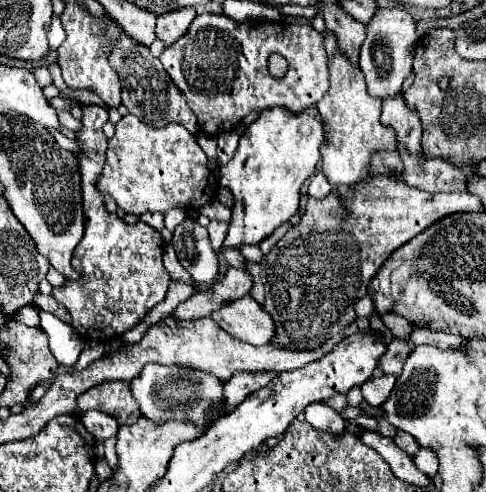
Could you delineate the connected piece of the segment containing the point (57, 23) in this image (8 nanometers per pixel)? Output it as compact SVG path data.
M55 15L51 29L49 29L49 45L51 45L51 49L57 49L63 41L65 41L65 29L61 25L61 19Z

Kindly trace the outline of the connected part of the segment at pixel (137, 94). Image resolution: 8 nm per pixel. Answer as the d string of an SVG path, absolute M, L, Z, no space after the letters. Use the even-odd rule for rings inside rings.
M123 33L117 39L117 43L113 45L113 51L109 55L109 61L111 61L113 69L117 69L117 73L121 77L123 105L127 107L127 111L131 115L139 117L143 123L147 123L151 127L165 127L167 123L179 123L187 131L193 131L193 133L199 131L195 113L191 113L187 109L187 103L185 103L183 93L173 85L173 81L169 79L169 75L165 73L161 61L155 59L149 53L147 47L139 45L127 33Z

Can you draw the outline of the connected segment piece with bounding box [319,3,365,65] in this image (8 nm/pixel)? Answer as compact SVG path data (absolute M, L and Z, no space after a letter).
M321 3L319 13L325 17L327 29L335 35L337 49L341 49L341 53L345 53L345 57L349 59L351 65L357 65L359 49L365 41L365 23L359 23L353 17L349 17L343 11L343 7L339 7L337 3Z

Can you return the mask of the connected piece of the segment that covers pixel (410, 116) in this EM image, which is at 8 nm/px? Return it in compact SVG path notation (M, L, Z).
M403 95L383 101L381 123L385 127L395 129L399 145L405 145L405 149L409 149L409 153L417 153L417 151L421 151L419 117L401 99L403 99Z

